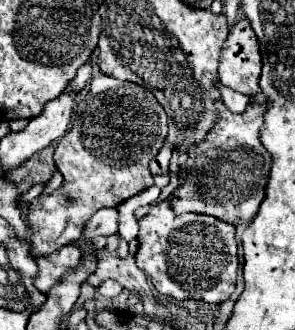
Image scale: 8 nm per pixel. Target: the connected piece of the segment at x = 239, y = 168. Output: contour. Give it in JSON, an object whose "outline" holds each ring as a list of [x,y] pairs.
{"outline":[[[220,102],[220,120],[214,124],[214,130],[208,132],[204,144],[196,146],[182,158],[180,164],[180,188],[170,194],[172,208],[176,212],[200,212],[216,216],[228,224],[244,224],[256,216],[260,200],[264,200],[270,156],[260,144],[258,130],[264,120],[266,104],[250,102],[244,114],[232,114]]]}

